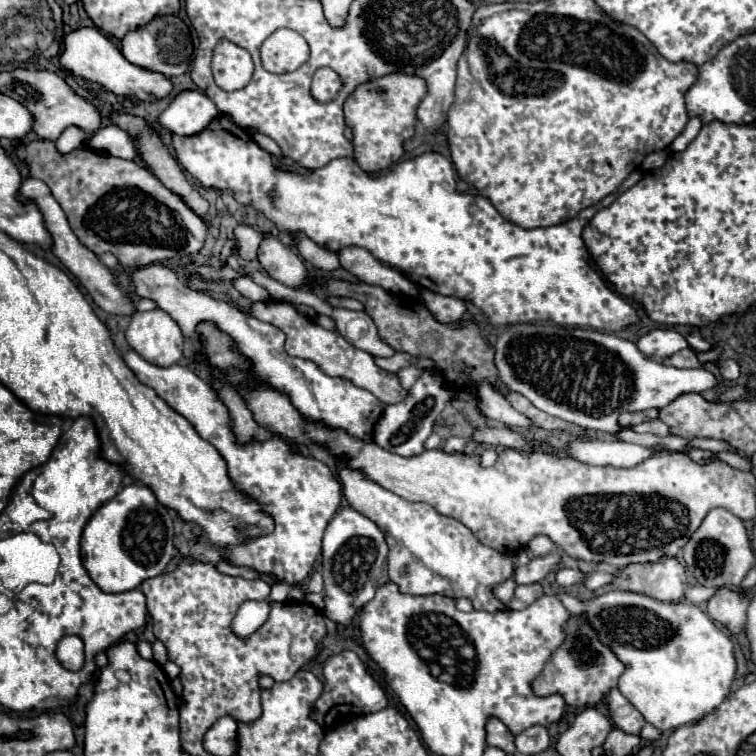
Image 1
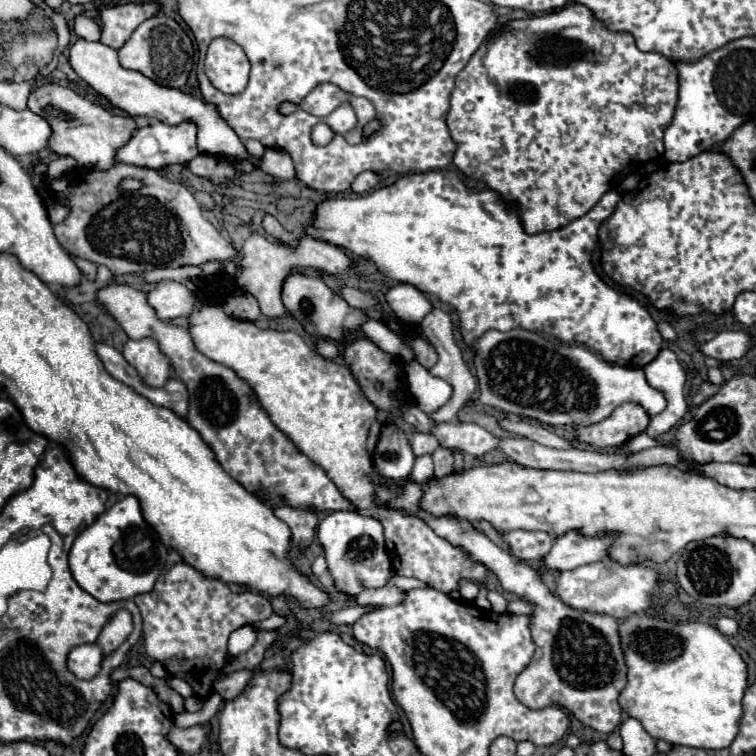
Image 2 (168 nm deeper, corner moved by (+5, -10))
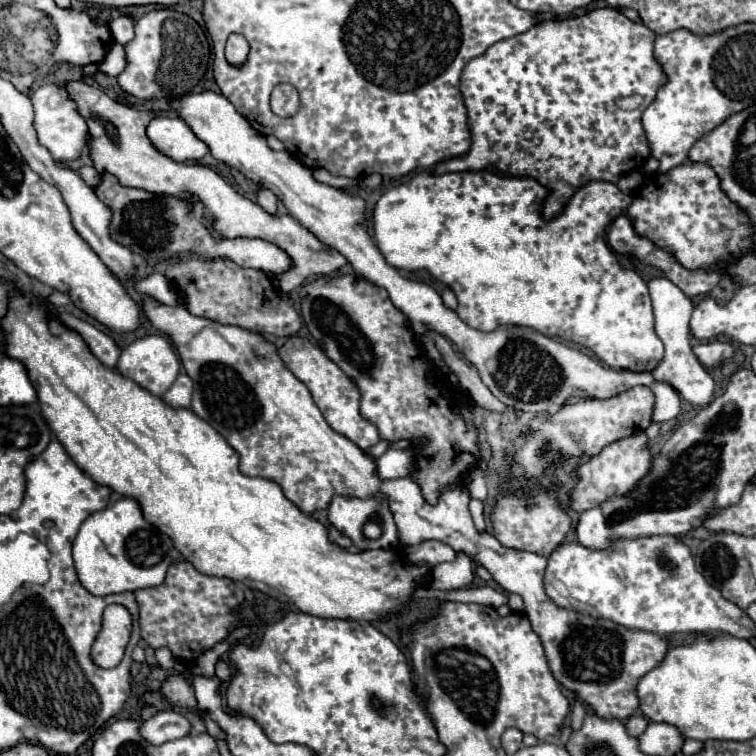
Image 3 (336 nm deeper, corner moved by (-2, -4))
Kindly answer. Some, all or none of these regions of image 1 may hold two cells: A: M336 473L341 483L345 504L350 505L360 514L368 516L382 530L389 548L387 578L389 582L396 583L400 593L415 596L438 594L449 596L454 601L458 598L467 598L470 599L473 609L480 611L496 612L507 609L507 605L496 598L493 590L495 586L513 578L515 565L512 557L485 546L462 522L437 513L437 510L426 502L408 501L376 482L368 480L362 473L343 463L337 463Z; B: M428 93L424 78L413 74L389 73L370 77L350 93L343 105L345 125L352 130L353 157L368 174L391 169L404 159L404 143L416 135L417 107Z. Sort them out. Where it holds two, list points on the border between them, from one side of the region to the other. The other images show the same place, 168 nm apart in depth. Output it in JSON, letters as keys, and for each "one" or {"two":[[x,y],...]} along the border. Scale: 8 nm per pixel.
{"A":"one","B":"one"}

